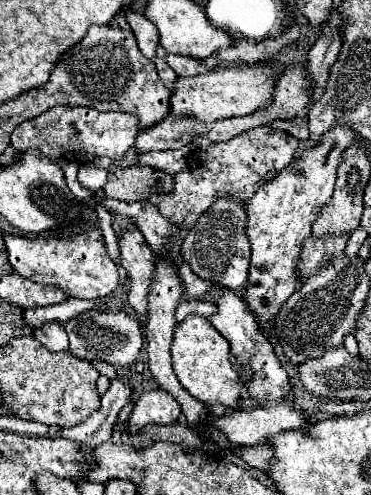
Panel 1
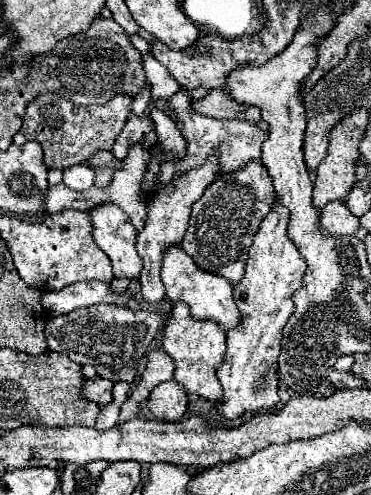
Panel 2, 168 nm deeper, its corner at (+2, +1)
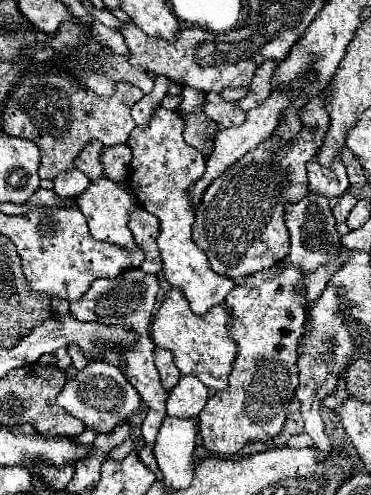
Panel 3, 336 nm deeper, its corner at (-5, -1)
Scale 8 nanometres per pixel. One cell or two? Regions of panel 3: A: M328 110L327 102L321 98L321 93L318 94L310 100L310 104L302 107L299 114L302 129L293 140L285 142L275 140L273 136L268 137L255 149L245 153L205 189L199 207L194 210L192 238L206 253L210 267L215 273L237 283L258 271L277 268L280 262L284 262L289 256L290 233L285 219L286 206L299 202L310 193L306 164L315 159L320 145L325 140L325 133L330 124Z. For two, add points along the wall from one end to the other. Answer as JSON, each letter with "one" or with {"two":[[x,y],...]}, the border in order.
{"A":"one"}

